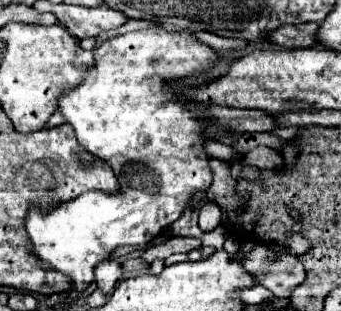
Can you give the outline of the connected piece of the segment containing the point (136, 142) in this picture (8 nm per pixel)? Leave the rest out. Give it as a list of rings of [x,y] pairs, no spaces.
[[[150,27],[124,33],[95,48],[94,67],[88,69],[86,81],[60,97],[58,109],[74,127],[78,143],[92,155],[104,159],[120,181],[120,193],[116,195],[88,191],[70,203],[58,205],[50,213],[42,213],[38,207],[30,209],[28,213],[26,231],[34,243],[36,255],[50,263],[56,271],[68,275],[76,291],[84,291],[90,285],[94,267],[100,261],[110,259],[110,253],[116,247],[150,243],[166,227],[180,219],[194,193],[208,191],[212,183],[212,171],[208,167],[210,155],[204,151],[204,143],[208,139],[206,127],[202,125],[196,111],[190,111],[184,103],[180,103],[168,83],[214,67],[218,57],[220,55],[212,47],[198,41],[196,35],[186,29]]]

